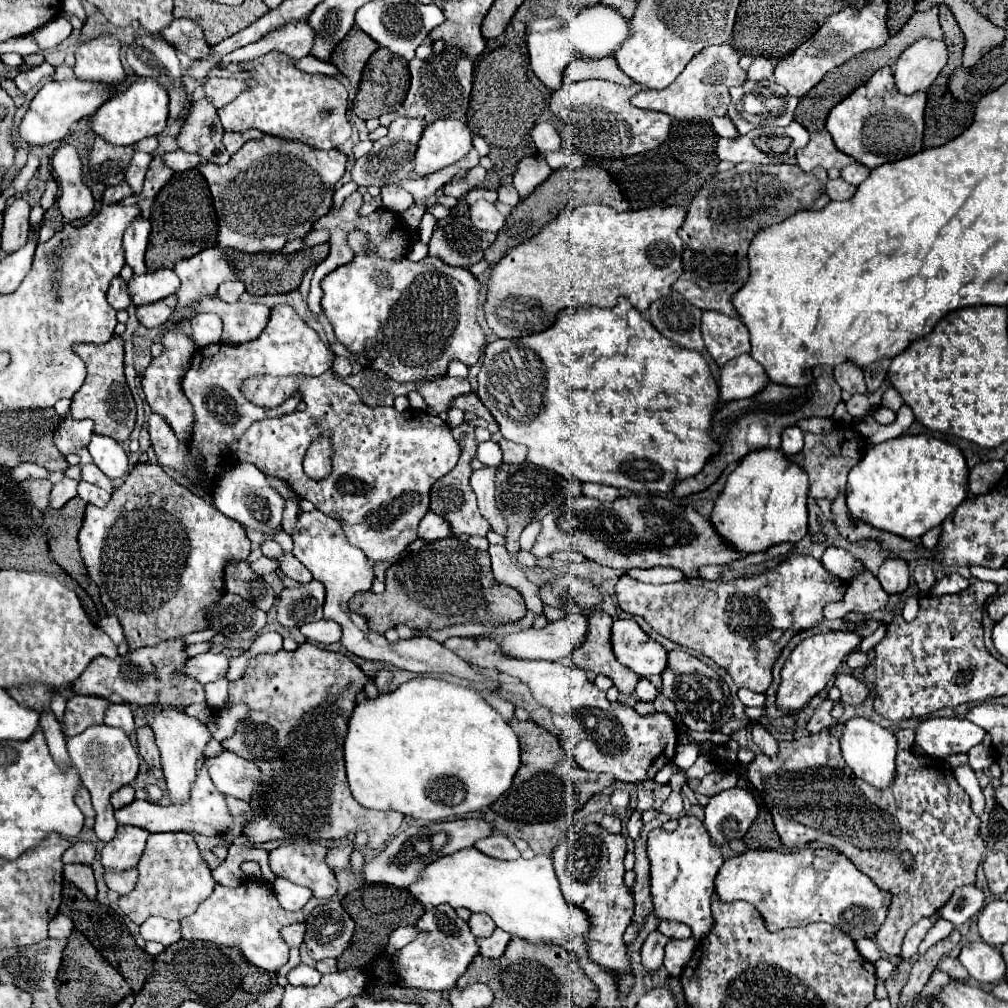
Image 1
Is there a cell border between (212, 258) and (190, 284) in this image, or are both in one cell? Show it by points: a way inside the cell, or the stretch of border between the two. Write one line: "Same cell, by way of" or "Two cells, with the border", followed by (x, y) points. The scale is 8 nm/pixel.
Same cell, by way of (191, 284)

